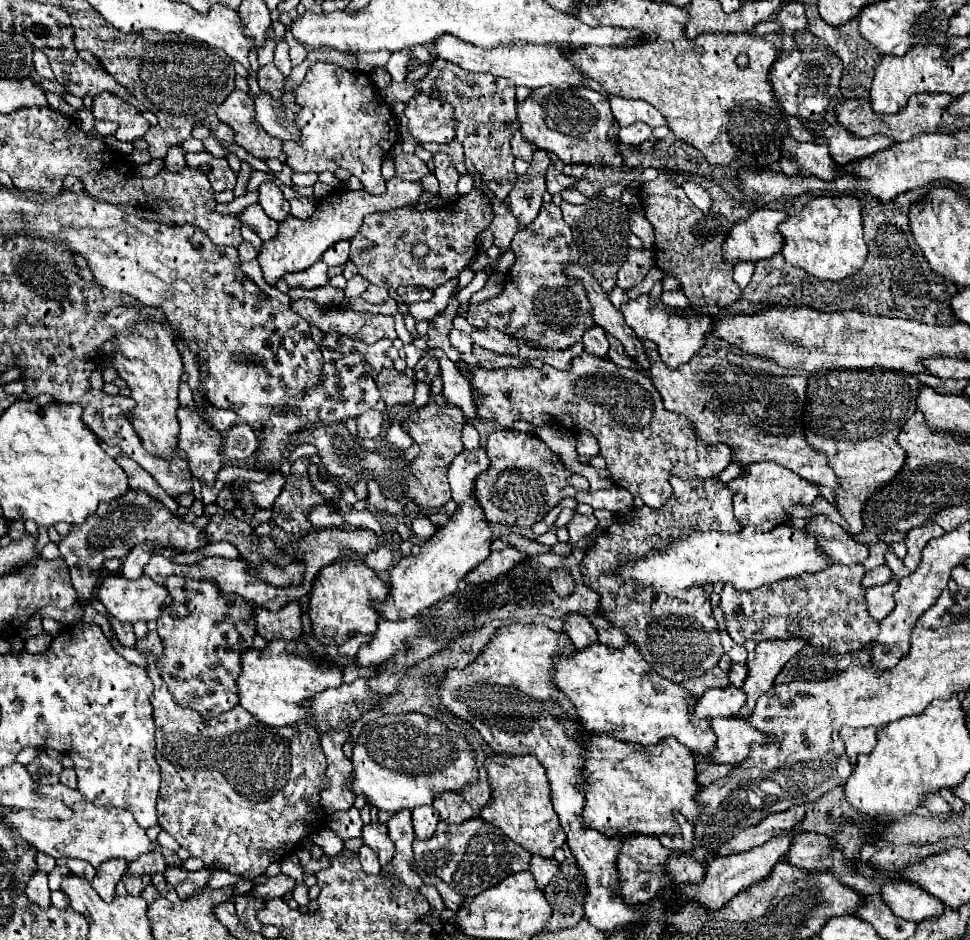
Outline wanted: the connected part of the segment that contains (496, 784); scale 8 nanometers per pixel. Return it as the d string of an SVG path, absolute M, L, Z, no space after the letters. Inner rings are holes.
M490 754L484 760L492 800L482 806L480 818L498 826L512 842L524 846L532 854L552 858L554 850L566 842L566 834L552 808L552 792L546 780L546 768L536 756L500 756Z

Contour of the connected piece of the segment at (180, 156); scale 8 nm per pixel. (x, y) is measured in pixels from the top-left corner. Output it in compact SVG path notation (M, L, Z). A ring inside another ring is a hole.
M182 146L170 148L168 154L166 154L166 158L164 158L164 168L172 170L172 172L178 172L184 166L186 166L186 162L184 162L184 150L182 150Z

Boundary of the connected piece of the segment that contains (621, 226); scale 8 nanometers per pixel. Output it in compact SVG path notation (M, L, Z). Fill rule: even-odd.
M598 198L598 200L588 200L582 206L574 206L570 202L560 204L562 216L566 224L572 228L578 250L580 250L580 266L584 266L602 286L604 292L610 294L614 288L614 278L618 268L622 266L624 258L628 256L628 214L626 206L620 200L608 200L608 198Z

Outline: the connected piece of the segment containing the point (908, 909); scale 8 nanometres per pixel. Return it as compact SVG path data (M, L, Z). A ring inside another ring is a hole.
M884 882L880 886L880 896L884 904L900 918L910 922L922 922L930 916L940 916L944 912L944 904L908 882Z

